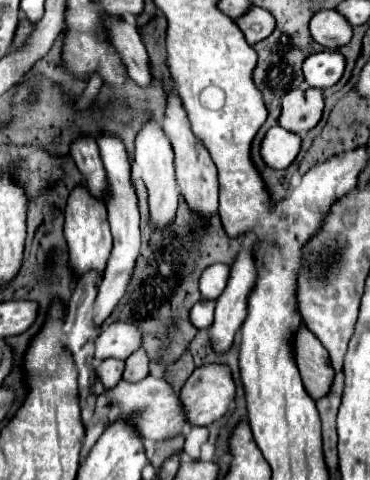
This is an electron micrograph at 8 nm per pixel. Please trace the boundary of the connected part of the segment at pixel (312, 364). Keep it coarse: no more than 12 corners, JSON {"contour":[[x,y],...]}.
{"contour":[[300,328],[294,352],[306,392],[324,398],[334,382],[326,348]]}

